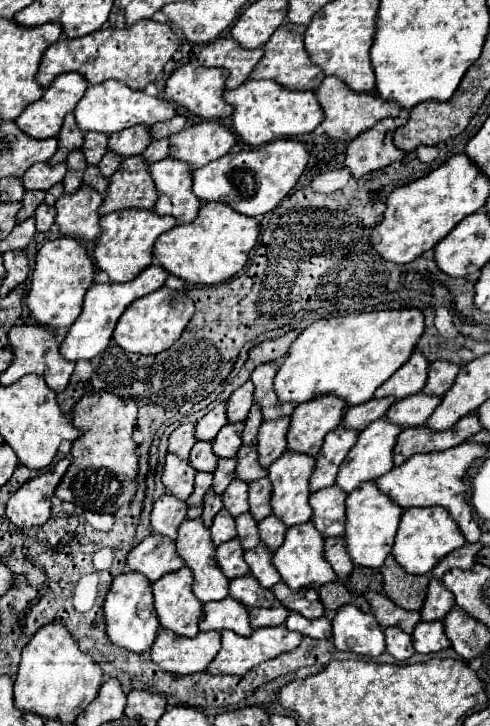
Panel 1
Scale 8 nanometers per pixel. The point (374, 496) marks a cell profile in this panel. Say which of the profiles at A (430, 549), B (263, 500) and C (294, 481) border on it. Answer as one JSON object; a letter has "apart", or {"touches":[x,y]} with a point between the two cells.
{"A":{"touches":[396,532]},"B":"apart","C":"apart"}

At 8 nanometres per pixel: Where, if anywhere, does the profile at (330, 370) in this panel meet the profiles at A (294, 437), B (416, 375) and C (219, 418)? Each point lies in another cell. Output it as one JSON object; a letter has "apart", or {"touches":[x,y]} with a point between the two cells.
{"A":{"touches":[324,396]},"B":{"touches":[392,373]},"C":"apart"}

